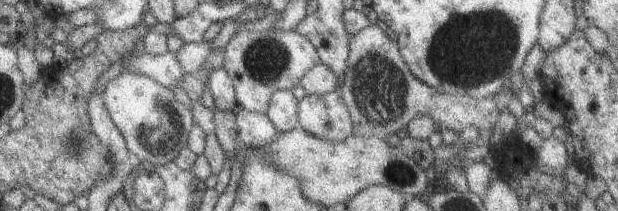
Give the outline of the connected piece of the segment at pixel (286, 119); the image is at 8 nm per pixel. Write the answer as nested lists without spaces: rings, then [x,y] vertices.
[[[291,90],[275,91],[269,97],[265,115],[275,127],[277,133],[283,133],[297,127],[297,100]]]

